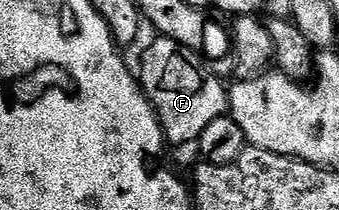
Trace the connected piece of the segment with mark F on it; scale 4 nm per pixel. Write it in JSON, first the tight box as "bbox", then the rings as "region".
{"bbox":[136,36,227,145],"region":[[[158,36],[147,46],[142,56],[142,65],[136,68],[142,92],[146,95],[146,101],[154,107],[167,145],[193,145],[200,138],[204,126],[212,122],[212,118],[227,115],[227,85],[222,85],[202,65],[201,58],[195,49],[180,46],[180,42],[172,42],[167,36]]]}

